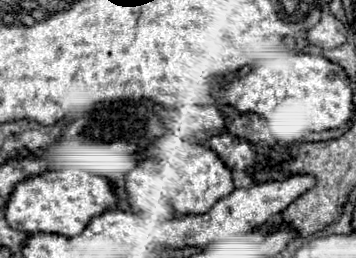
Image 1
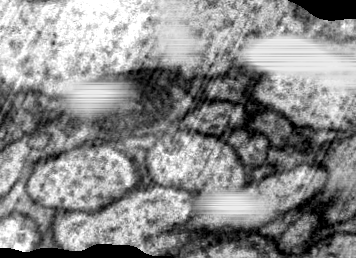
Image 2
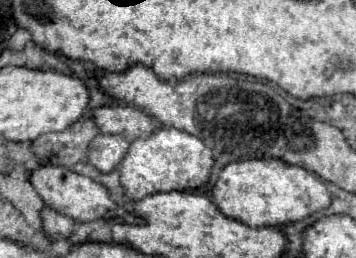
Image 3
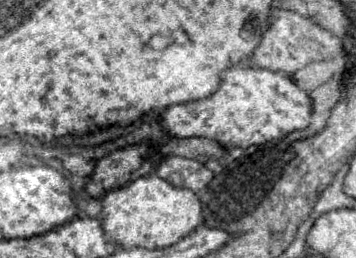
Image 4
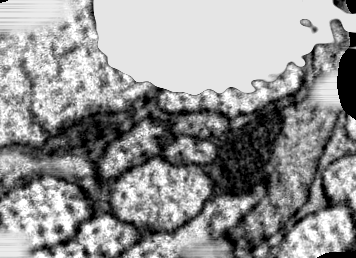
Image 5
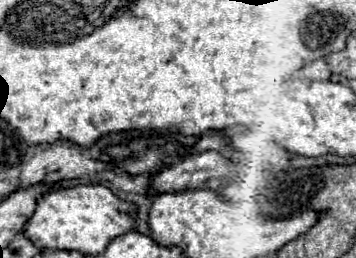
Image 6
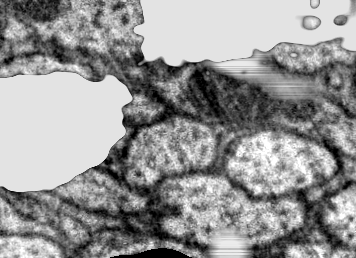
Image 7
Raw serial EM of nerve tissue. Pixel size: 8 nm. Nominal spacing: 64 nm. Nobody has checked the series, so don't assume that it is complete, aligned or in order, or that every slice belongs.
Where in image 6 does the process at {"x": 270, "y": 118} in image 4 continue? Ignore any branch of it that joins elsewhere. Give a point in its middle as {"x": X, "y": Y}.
{"x": 310, "y": 118}

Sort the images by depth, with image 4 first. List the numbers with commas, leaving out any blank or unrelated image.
4, 5, 6, 1, 2, 7, 3

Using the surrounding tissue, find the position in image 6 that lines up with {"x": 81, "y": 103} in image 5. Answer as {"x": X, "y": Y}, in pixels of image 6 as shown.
{"x": 143, "y": 121}

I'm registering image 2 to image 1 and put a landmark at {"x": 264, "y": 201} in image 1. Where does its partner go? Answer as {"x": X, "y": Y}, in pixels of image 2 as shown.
{"x": 272, "y": 199}

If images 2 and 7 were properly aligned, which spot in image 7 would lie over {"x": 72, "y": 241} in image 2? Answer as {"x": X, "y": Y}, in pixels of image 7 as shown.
{"x": 303, "y": 224}

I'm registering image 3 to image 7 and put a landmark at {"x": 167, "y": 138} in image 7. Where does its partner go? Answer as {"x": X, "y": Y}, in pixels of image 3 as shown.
{"x": 167, "y": 158}

